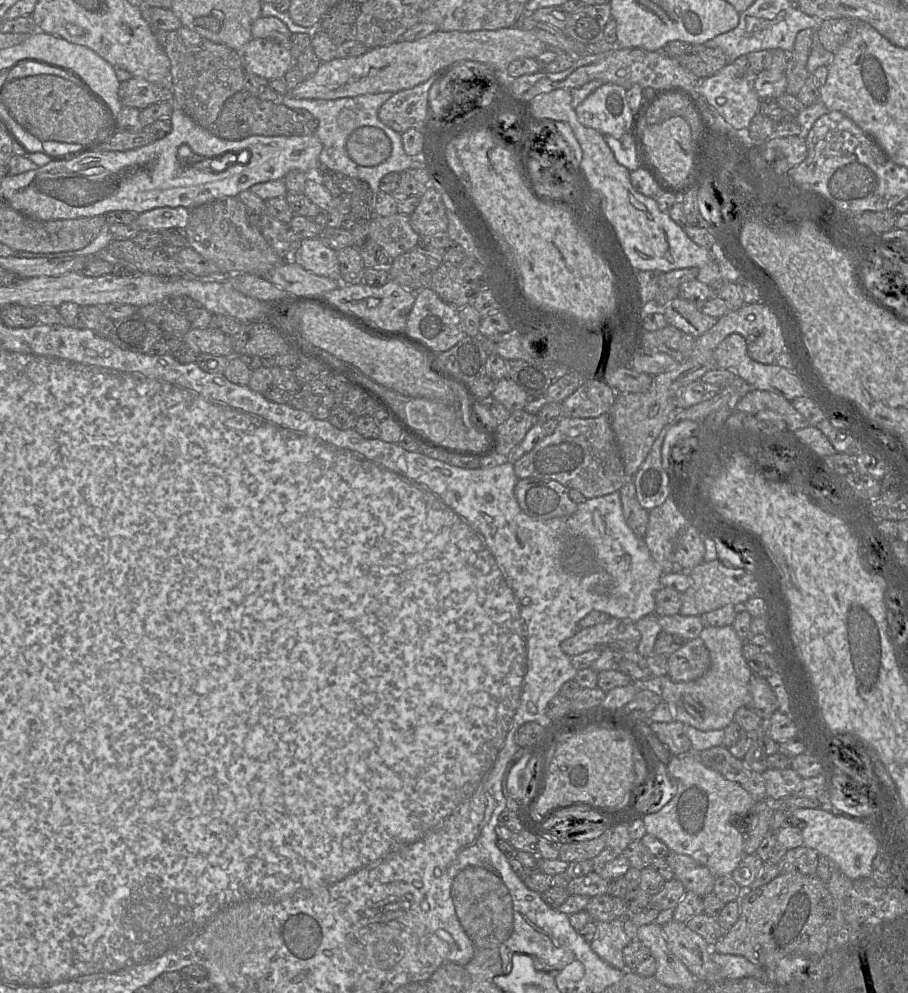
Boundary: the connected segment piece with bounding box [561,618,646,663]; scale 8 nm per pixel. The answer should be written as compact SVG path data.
M610 618L608 621L579 629L572 637L561 643L561 649L564 653L573 657L589 650L615 650L623 655L623 659L634 663L645 663L644 657L638 653L638 645L640 642L640 632L636 627L636 623L623 618Z

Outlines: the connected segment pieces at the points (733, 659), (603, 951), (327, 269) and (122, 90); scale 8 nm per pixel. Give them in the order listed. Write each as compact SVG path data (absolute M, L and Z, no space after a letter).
M732 625L705 626L699 637L710 655L710 667L702 677L691 682L675 682L666 675L652 678L652 685L648 686L655 687L662 701L672 708L674 720L700 731L724 730L733 722L734 714L740 707L750 706L750 682L753 673L743 656L743 640Z
M629 920L597 922L596 927L595 937L590 943L593 952L613 968L626 970L622 952L634 939Z
M318 237L303 239L291 260L318 276L341 281L337 251L326 246Z
M131 77L120 82L118 95L123 106L133 107L138 110L143 110L161 101L173 102L171 88L164 88L140 77Z

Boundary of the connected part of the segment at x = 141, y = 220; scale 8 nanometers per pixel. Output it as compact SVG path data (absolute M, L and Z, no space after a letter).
M159 207L136 216L141 230L161 232L169 228L185 229L190 210L185 207Z

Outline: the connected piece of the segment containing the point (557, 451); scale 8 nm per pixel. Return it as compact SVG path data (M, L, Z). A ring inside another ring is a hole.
M609 414L596 418L561 419L554 433L546 435L513 466L518 480L554 480L568 489L579 490L586 499L619 492L626 483L626 473Z

